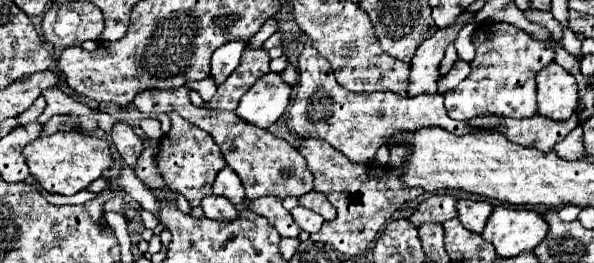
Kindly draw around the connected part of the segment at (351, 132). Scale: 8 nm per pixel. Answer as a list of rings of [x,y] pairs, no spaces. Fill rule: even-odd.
[[[306,43],[304,51],[298,57],[298,71],[300,71],[300,93],[296,95],[292,107],[290,107],[290,117],[286,119],[286,127],[298,137],[312,137],[312,139],[320,139],[330,143],[332,147],[336,147],[338,151],[342,151],[352,163],[372,163],[376,149],[382,145],[382,141],[386,141],[386,137],[390,137],[390,133],[396,133],[398,129],[420,129],[420,125],[432,125],[432,127],[442,127],[448,129],[454,135],[464,135],[468,131],[472,131],[470,125],[462,123],[462,121],[454,121],[452,117],[448,117],[446,109],[444,109],[444,97],[440,93],[428,95],[416,95],[416,97],[400,97],[396,93],[390,91],[376,91],[376,93],[352,93],[348,89],[344,89],[342,85],[338,85],[338,81],[334,79],[334,73],[328,65],[328,61],[324,57],[320,57],[316,53],[316,49]]]

